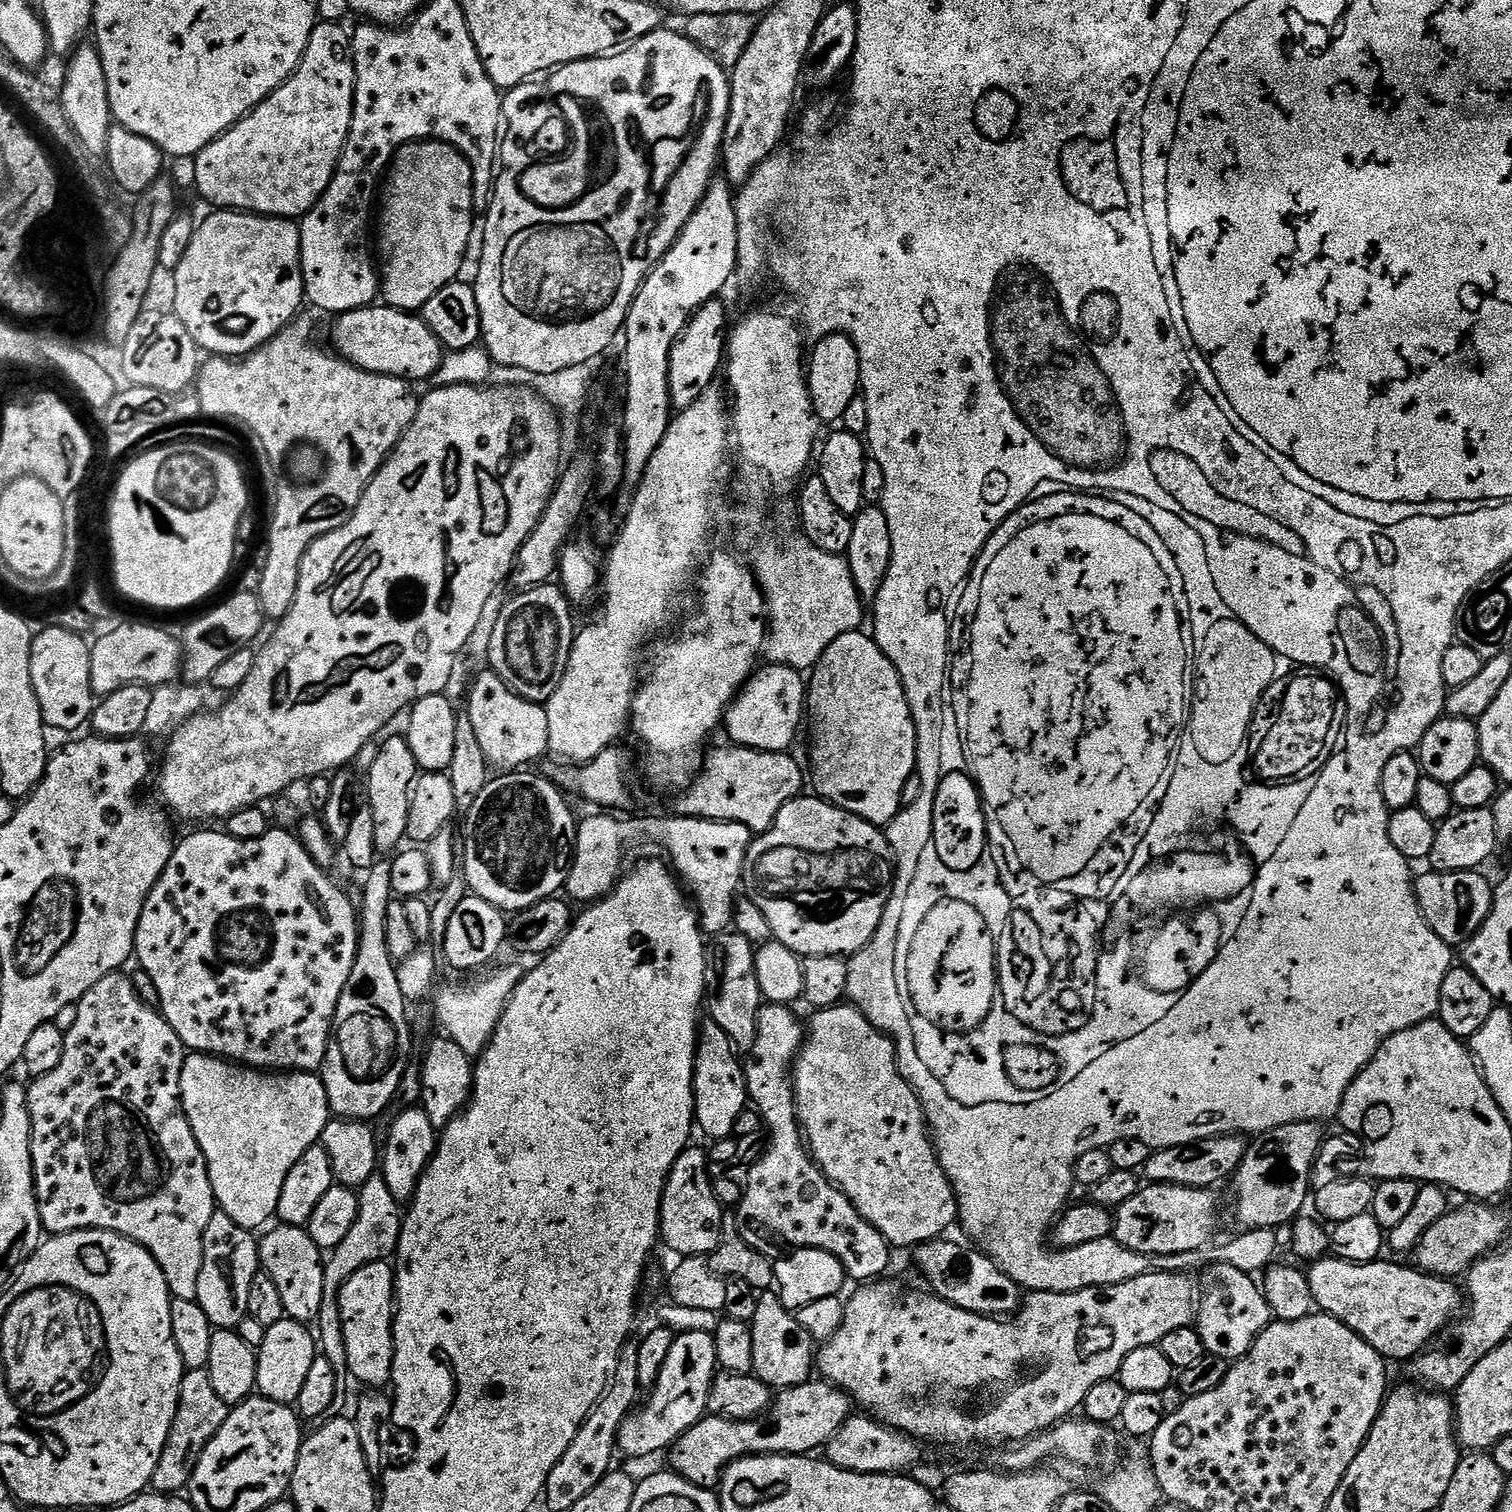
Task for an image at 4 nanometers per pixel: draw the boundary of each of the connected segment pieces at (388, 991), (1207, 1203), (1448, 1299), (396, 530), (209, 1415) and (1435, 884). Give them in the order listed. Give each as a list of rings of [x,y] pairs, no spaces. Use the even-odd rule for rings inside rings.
[[[388,858],[377,859],[371,868],[367,869],[364,880],[364,897],[358,900],[358,923],[360,926],[360,937],[358,938],[358,946],[356,947],[356,961],[354,962],[354,970],[350,970],[350,982],[346,982],[346,990],[342,990],[342,998],[338,1002],[338,1010],[336,1011],[336,1023],[332,1039],[328,1042],[328,1053],[324,1059],[324,1067],[322,1069],[322,1079],[326,1086],[326,1098],[328,1099],[328,1107],[331,1115],[336,1118],[345,1118],[347,1120],[363,1120],[365,1122],[375,1121],[375,1116],[380,1116],[388,1107],[392,1108],[396,1099],[396,1091],[399,1083],[402,1082],[403,1075],[410,1065],[412,1056],[412,1038],[414,1039],[413,1025],[410,1023],[410,1015],[408,1016],[409,1001],[402,994],[402,990],[398,986],[398,974],[396,973],[397,965],[390,954],[390,946],[386,942],[386,918],[390,906],[394,902],[394,893],[391,886],[391,868],[392,860]]]
[[[1153,1184],[1141,1187],[1134,1198],[1126,1198],[1120,1208],[1114,1212],[1114,1239],[1122,1246],[1134,1250],[1140,1255],[1160,1256],[1178,1254],[1180,1251],[1197,1250],[1198,1246],[1213,1243],[1212,1228],[1220,1224],[1220,1216],[1216,1213],[1217,1193],[1210,1188],[1191,1188],[1177,1184]]]
[[[1337,1258],[1315,1261],[1306,1272],[1312,1298],[1317,1309],[1320,1307],[1322,1311],[1329,1312],[1334,1319],[1341,1320],[1352,1331],[1349,1333],[1374,1346],[1374,1350],[1384,1357],[1385,1361],[1408,1359],[1411,1361],[1419,1356],[1436,1339],[1436,1334],[1447,1324],[1452,1323],[1454,1317],[1461,1311],[1462,1292],[1452,1285],[1455,1283],[1451,1279],[1433,1276],[1432,1273],[1416,1266],[1407,1268],[1404,1264],[1387,1264],[1385,1260],[1379,1258],[1371,1264],[1355,1264]]]
[[[455,384],[449,388],[432,388],[428,393],[423,393],[414,422],[410,422],[399,444],[366,486],[352,517],[338,530],[318,537],[306,550],[300,567],[294,606],[273,627],[276,629],[265,642],[264,649],[261,647],[257,651],[250,678],[246,678],[240,689],[231,693],[215,710],[199,711],[171,734],[167,741],[168,749],[164,752],[164,765],[158,768],[159,799],[184,820],[212,820],[215,816],[227,818],[243,808],[263,805],[263,800],[268,802],[287,793],[288,787],[299,780],[312,780],[327,772],[328,776],[351,765],[351,760],[368,743],[371,745],[375,741],[378,730],[399,711],[411,709],[412,705],[427,696],[441,695],[452,677],[454,658],[467,649],[468,639],[478,626],[486,600],[509,579],[512,569],[516,567],[520,547],[526,538],[532,536],[532,531],[538,526],[556,490],[562,471],[560,431],[561,418],[555,408],[527,387],[496,388],[479,384]]]
[[[189,1368],[185,1371],[180,1387],[180,1405],[170,1426],[162,1458],[158,1458],[158,1466],[152,1475],[151,1491],[180,1494],[187,1489],[194,1474],[194,1466],[198,1466],[198,1458],[202,1458],[202,1450],[206,1450],[210,1438],[218,1434],[222,1422],[226,1422],[229,1411],[230,1405],[218,1398],[207,1368]]]
[[[1428,870],[1425,876],[1417,875],[1414,880],[1416,901],[1420,903],[1426,922],[1449,946],[1463,946],[1468,943],[1486,922],[1492,910],[1494,895],[1493,881],[1480,876],[1479,871],[1438,872]],[[1457,944],[1457,945],[1456,945]]]

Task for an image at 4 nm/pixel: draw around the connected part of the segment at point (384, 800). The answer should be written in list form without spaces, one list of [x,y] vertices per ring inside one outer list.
[[[405,737],[392,738],[375,750],[376,757],[368,768],[368,776],[366,775],[366,806],[374,814],[374,842],[377,853],[392,854],[405,843],[408,835],[412,789],[418,779],[418,769]]]

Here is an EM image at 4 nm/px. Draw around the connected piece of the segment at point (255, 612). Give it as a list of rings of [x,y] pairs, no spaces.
[[[237,591],[238,594],[221,602],[217,608],[209,610],[205,616],[200,616],[182,635],[183,667],[182,676],[189,685],[203,685],[211,681],[212,672],[234,654],[234,650],[242,650],[253,643],[252,639],[260,632],[260,627],[266,624],[266,617],[260,598],[253,591]]]

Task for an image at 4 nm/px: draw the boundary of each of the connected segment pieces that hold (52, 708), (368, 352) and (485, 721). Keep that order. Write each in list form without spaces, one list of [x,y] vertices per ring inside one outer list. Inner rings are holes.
[[[47,626],[35,633],[32,642],[32,678],[36,687],[38,705],[49,729],[61,728],[72,732],[89,723],[94,707],[94,693],[90,682],[89,641],[70,630]]]
[[[369,306],[341,312],[335,320],[331,347],[341,360],[349,360],[356,368],[383,376],[397,376],[399,380],[409,382],[428,382],[438,366],[444,363],[444,345],[419,315],[404,312],[400,308]]]
[[[485,670],[480,677],[477,675],[471,683],[470,693],[467,695],[466,711],[470,716],[470,723],[474,726],[478,743],[489,765],[500,767],[500,770],[520,770],[548,752],[548,723],[546,722],[546,707],[543,703],[522,698],[496,672]]]

